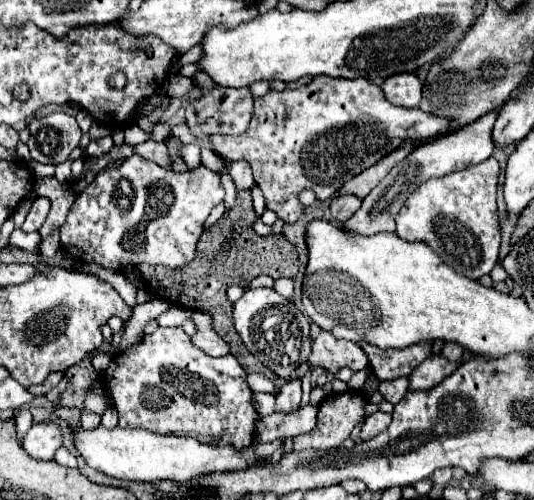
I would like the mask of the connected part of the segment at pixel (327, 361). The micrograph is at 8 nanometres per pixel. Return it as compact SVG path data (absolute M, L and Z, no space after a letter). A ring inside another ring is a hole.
M320 331L316 339L312 339L312 353L308 357L308 367L316 369L322 367L330 375L338 375L340 369L350 367L354 371L368 369L366 353L350 343L350 341L338 341L332 333Z

